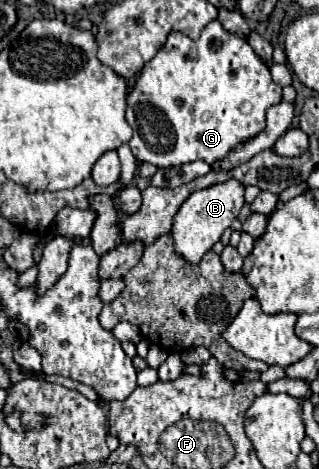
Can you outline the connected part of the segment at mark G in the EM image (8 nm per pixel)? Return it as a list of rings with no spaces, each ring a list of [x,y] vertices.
[[[212,20],[198,40],[192,40],[182,32],[170,32],[158,54],[144,64],[134,90],[128,94],[126,120],[134,132],[128,144],[140,162],[158,168],[182,166],[194,160],[214,164],[226,158],[236,146],[256,138],[266,128],[266,110],[280,100],[282,86],[274,84],[262,58],[252,50],[246,38],[224,30],[218,20]]]

